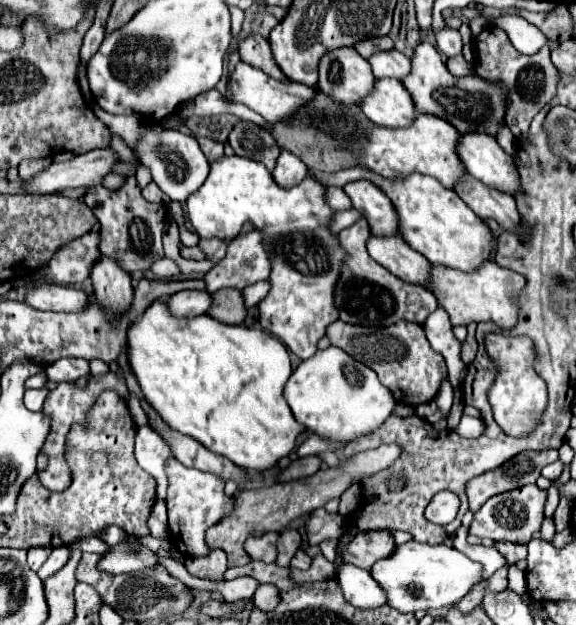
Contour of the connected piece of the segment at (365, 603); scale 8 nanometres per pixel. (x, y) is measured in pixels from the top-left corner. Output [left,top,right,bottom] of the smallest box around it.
[339,563,387,609]

